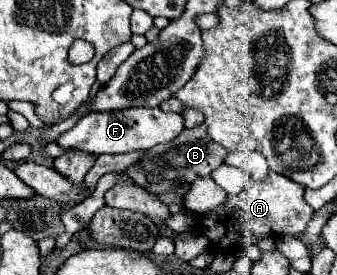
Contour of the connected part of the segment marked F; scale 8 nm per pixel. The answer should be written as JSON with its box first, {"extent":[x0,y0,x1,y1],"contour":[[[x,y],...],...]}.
{"extent":[58,107,184,153],"contour":[[[128,107],[120,111],[92,111],[84,115],[70,131],[66,131],[58,143],[64,149],[82,149],[88,153],[128,153],[146,151],[158,143],[168,143],[184,131],[184,119],[180,113],[166,113],[160,107]]]}

